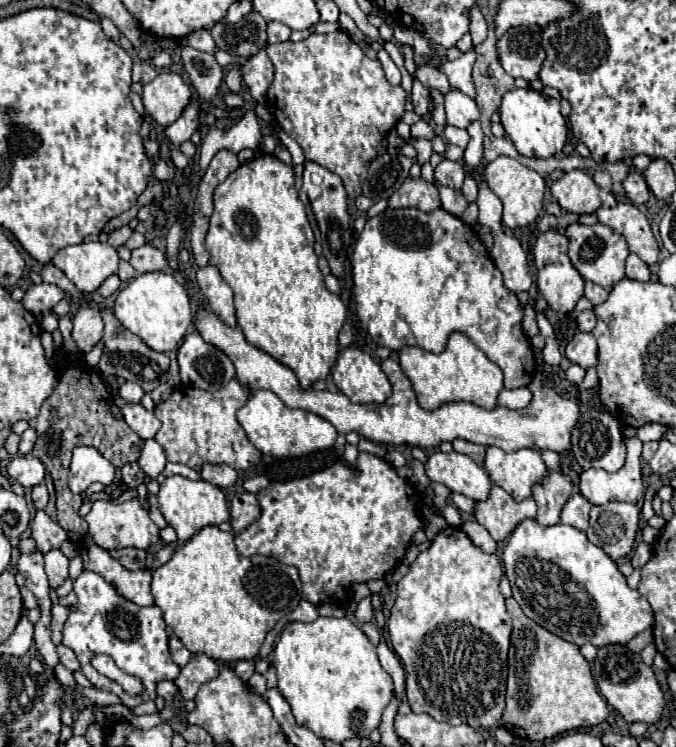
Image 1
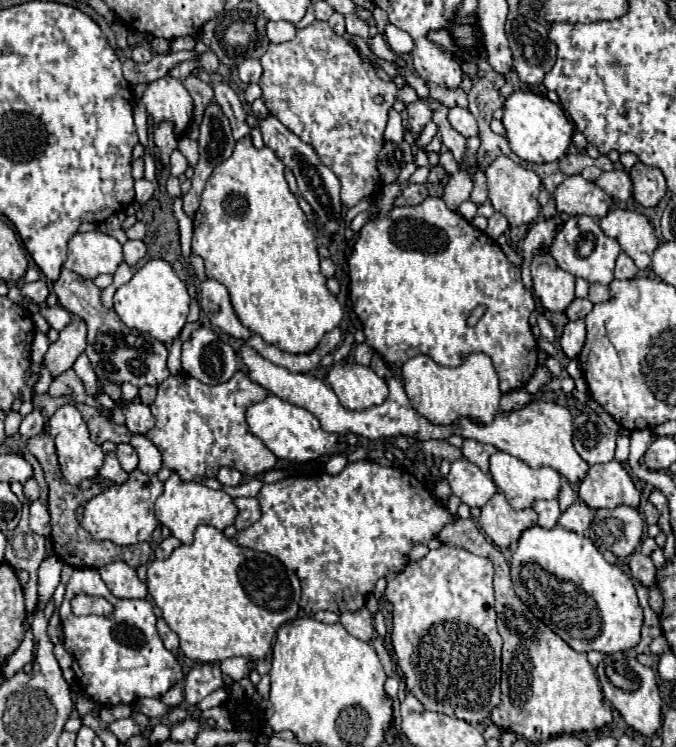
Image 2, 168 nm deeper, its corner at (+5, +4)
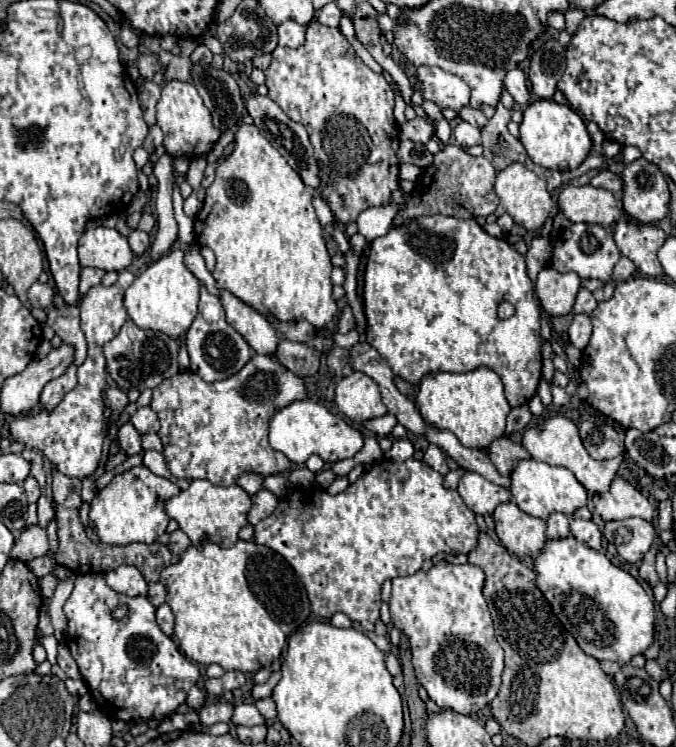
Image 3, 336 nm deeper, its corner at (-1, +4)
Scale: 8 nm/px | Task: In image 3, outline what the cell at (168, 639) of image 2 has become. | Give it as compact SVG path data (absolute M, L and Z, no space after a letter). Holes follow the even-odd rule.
M164 603L164 605L160 605L160 607L156 609L156 623L158 623L158 627L160 627L166 635L172 637L172 633L174 633L174 615L172 615L168 603Z

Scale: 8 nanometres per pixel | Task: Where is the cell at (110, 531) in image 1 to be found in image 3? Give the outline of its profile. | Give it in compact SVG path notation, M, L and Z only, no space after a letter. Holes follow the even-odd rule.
M146 465L132 467L96 493L90 503L90 527L108 545L130 545L130 543L154 543L166 531L170 517L164 505L170 497L178 495L180 487L164 477L154 475Z

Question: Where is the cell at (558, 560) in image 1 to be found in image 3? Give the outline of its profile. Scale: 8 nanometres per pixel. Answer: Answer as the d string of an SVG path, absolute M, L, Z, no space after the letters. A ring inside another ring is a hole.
M572 535L568 539L546 541L546 547L534 561L534 571L538 573L538 587L552 605L556 617L574 635L582 651L598 661L616 661L626 665L634 655L642 655L654 641L654 601L648 597L644 587L626 571L612 565L604 553L590 549L588 545L576 541Z

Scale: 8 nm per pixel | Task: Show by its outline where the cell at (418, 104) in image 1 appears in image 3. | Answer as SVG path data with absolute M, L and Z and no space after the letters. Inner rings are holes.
M416 117L400 127L400 137L416 141L416 143L428 143L432 131L434 131L432 125L424 117Z

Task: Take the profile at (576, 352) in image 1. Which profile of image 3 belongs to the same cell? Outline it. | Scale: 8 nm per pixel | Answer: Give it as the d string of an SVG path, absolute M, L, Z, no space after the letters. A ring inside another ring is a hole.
M574 315L572 323L568 327L568 335L570 335L572 345L576 345L578 349L584 349L590 341L590 335L592 335L590 317L588 315Z

